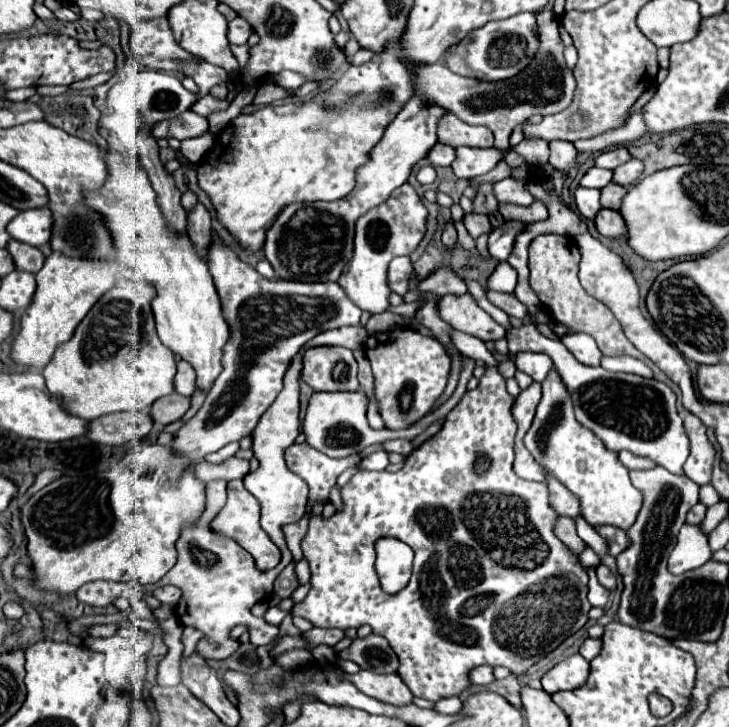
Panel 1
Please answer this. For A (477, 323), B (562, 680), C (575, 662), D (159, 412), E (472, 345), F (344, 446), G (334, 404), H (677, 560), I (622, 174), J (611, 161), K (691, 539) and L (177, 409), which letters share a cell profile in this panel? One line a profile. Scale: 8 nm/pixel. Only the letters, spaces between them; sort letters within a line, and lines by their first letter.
A
B C
D L
E
F G
H K
I
J

